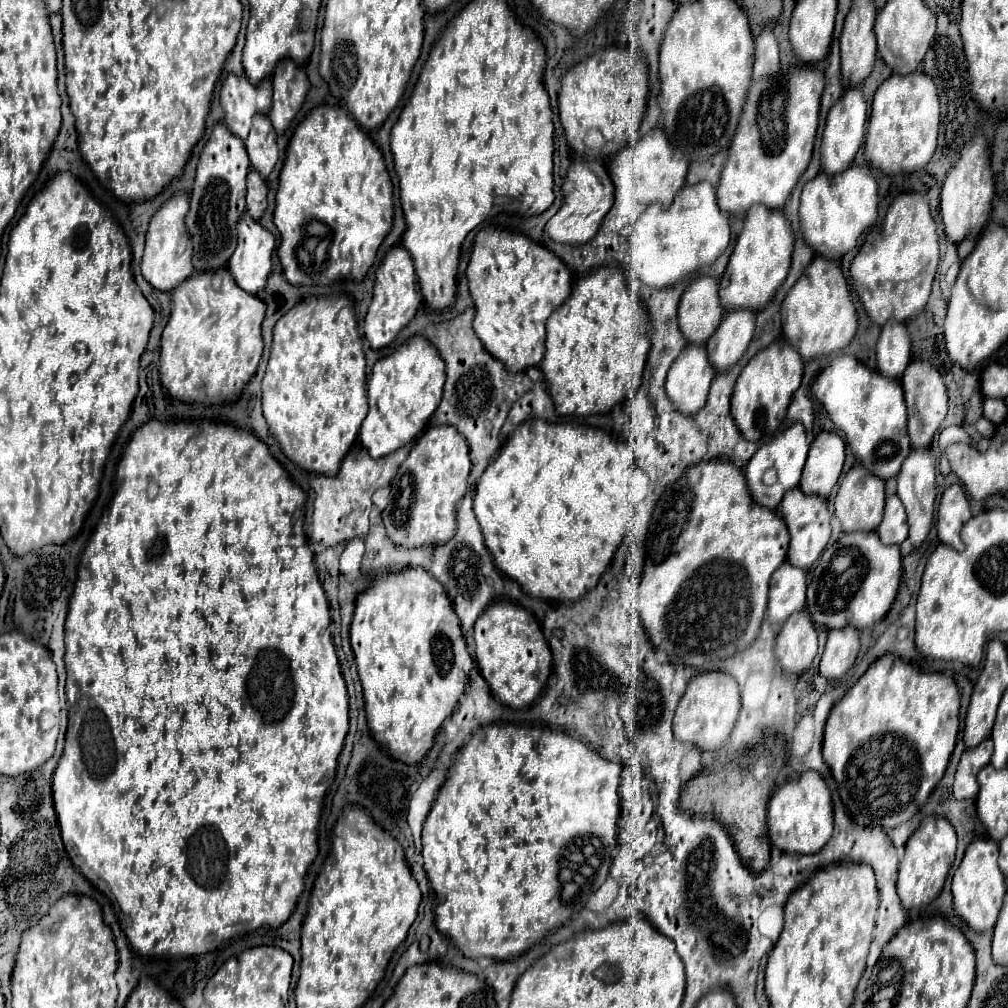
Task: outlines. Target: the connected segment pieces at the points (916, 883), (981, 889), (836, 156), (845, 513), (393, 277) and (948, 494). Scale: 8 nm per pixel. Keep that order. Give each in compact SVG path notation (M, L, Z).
M941 815L925 817L919 827L913 831L905 845L905 857L899 865L899 879L897 879L897 893L905 909L915 909L931 903L943 889L947 873L955 861L957 849L957 835L953 825Z
M975 837L967 845L965 857L953 875L951 891L953 891L953 901L955 901L955 913L977 933L991 931L995 927L1005 891L1007 891L1005 877L997 867L997 855L999 855L999 845L993 839Z
M849 87L841 99L831 107L827 115L827 123L823 129L823 143L821 143L821 165L827 175L841 173L849 163L855 159L857 149L861 147L865 135L865 121L867 121L867 103L859 87Z
M861 463L853 465L843 477L837 497L835 497L835 515L843 525L843 531L875 531L883 519L885 505L885 481L877 479L877 475L865 471Z
M395 245L385 253L383 261L379 263L375 271L373 299L371 299L371 305L365 317L365 329L363 329L371 349L381 349L389 345L397 337L397 333L413 319L421 303L423 303L423 297L419 293L419 283L411 263L411 255L401 245Z
M951 485L943 491L943 497L939 501L937 509L937 537L941 543L961 549L963 543L959 539L961 527L971 519L971 507L969 501L961 489L961 485Z

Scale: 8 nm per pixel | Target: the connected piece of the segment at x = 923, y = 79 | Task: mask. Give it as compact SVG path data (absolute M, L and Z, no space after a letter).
M923 71L911 75L891 75L873 97L871 117L867 123L867 137L865 137L865 159L881 169L883 173L913 173L923 169L935 153L937 147L937 133L939 133L939 99L933 79Z

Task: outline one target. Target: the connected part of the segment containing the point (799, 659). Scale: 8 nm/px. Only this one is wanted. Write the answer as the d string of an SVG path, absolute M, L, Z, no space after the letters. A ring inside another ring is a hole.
M805 609L799 611L797 615L791 615L783 623L777 635L775 655L783 671L801 675L805 669L809 669L815 653L817 653L817 631L809 611Z

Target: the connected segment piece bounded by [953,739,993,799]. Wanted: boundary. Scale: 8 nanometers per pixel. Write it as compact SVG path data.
M985 739L973 749L965 749L961 755L961 761L957 765L955 783L953 783L953 795L957 799L973 799L979 791L977 785L977 773L989 765L993 755L993 741Z

